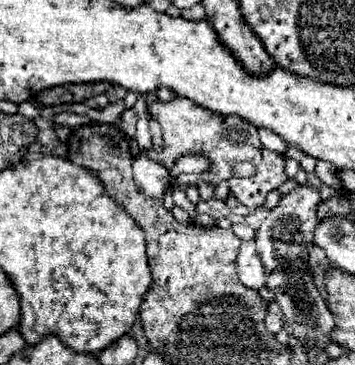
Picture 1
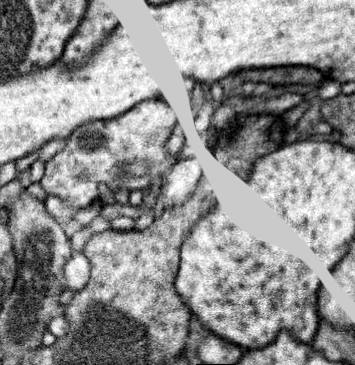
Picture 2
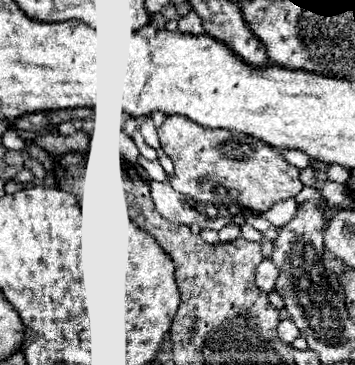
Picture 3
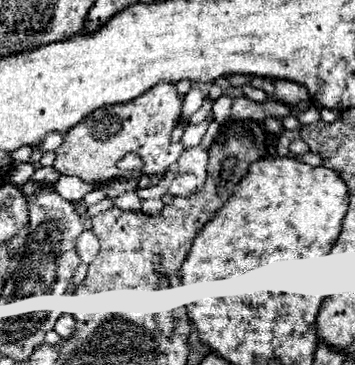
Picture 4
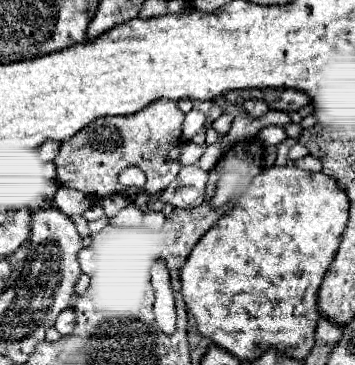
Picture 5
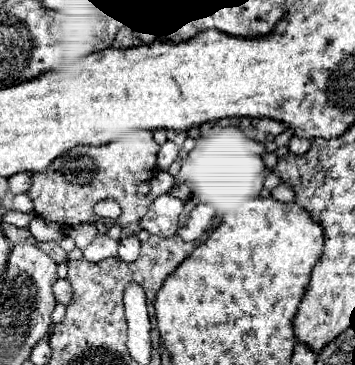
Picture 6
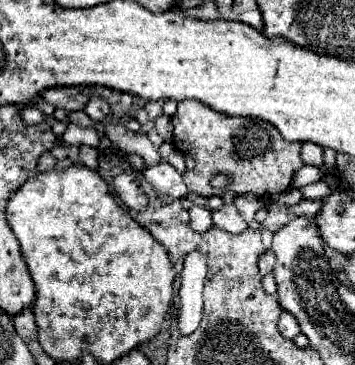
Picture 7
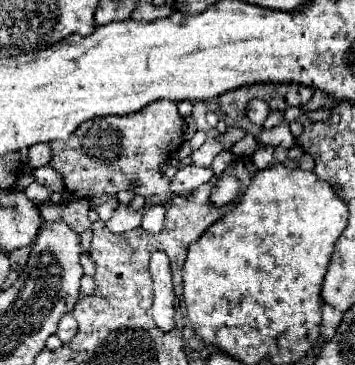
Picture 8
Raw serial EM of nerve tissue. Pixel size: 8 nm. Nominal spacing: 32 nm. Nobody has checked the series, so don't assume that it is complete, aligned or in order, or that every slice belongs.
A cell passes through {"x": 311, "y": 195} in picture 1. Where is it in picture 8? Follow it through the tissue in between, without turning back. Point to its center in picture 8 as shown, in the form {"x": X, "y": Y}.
{"x": 17, "y": 326}

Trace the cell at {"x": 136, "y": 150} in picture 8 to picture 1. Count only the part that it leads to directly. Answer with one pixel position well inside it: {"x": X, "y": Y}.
{"x": 186, "y": 129}

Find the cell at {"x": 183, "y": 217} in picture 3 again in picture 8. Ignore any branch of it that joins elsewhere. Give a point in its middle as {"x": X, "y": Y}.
{"x": 188, "y": 178}

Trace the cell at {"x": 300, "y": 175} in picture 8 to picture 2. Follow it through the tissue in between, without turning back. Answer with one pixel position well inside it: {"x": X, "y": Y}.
{"x": 249, "y": 269}

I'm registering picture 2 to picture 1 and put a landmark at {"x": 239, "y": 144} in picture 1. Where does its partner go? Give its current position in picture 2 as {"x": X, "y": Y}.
{"x": 89, "y": 147}

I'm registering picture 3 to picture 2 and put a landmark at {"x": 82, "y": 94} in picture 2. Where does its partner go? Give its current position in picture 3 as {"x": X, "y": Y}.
{"x": 243, "y": 102}

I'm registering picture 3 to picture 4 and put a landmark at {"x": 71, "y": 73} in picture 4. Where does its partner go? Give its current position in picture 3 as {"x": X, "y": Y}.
{"x": 278, "y": 97}

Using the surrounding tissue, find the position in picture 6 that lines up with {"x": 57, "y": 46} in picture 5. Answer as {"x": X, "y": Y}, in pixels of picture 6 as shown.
{"x": 32, "y": 76}

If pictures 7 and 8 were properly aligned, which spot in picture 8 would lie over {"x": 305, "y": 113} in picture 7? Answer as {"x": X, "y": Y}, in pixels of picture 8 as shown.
{"x": 49, "y": 113}

